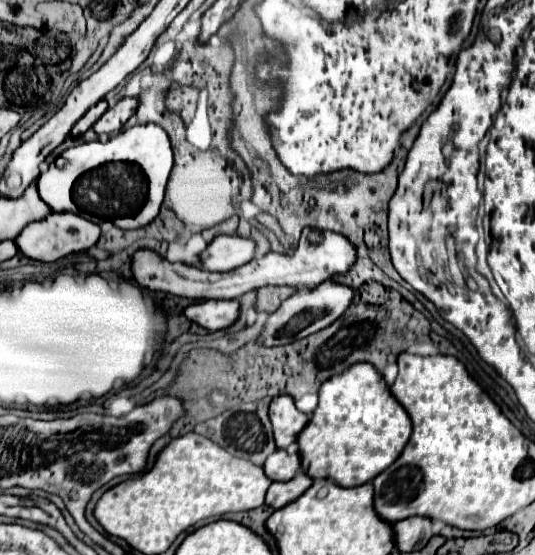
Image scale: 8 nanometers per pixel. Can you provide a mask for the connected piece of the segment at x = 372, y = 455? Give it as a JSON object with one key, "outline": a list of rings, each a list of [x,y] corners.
{"outline":[[[357,363],[349,371],[327,379],[319,387],[319,403],[313,411],[307,427],[297,437],[301,467],[311,479],[331,479],[339,487],[357,487],[371,481],[383,469],[387,469],[403,451],[411,435],[411,419],[407,411],[389,393],[387,383],[369,363]]]}

